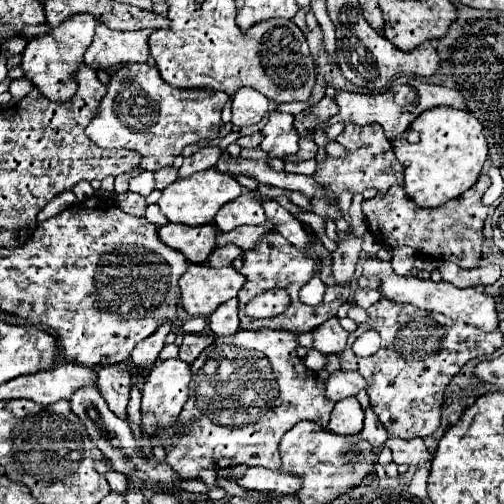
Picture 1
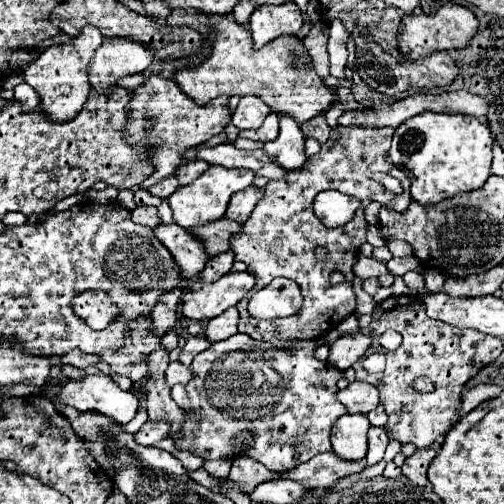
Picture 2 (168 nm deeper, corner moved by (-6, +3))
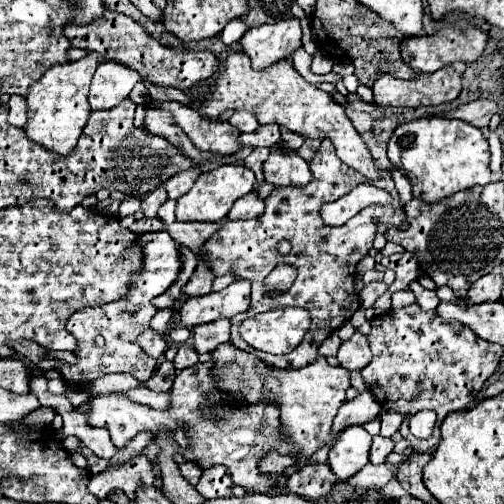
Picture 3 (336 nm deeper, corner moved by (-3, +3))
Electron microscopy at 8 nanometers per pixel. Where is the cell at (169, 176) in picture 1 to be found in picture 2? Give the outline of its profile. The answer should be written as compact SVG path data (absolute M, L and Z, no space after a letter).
M172 174L170 178L164 178L162 182L154 184L148 192L154 194L154 196L160 196L160 198L168 198L168 196L178 188L178 186L180 186L180 184L178 184L178 178Z

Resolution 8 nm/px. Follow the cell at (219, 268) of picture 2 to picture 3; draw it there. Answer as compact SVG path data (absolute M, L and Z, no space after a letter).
M199 260L195 274L183 286L183 294L187 294L187 296L203 296L203 294L209 294L213 280L215 280L215 276L213 276L211 268L207 266L207 262L205 260Z

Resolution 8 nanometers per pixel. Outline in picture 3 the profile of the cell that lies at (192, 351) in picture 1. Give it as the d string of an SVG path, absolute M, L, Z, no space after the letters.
M181 344L181 346L179 346L179 352L177 352L175 360L173 360L173 366L175 366L177 370L183 370L183 368L187 368L187 366L195 366L197 362L199 362L199 354L197 354L191 346Z

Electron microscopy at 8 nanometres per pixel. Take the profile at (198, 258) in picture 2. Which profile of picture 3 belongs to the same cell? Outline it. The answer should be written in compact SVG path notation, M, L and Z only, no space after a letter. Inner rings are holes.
M155 232L155 234L143 234L139 236L139 244L143 246L143 270L135 278L131 278L131 290L115 302L95 306L95 308L83 308L75 312L67 322L67 332L75 334L77 348L75 348L75 364L65 364L59 360L57 372L63 376L63 380L71 386L75 384L87 384L93 382L105 374L111 372L127 372L135 376L137 380L145 382L153 376L157 370L157 360L147 356L137 344L135 338L149 328L151 318L155 316L155 306L151 300L159 294L163 294L179 276L179 244L169 236L169 232ZM95 336L103 336L105 344L97 346Z

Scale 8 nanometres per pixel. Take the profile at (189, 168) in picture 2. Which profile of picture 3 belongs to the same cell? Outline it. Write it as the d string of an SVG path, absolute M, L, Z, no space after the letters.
M191 168L191 170L187 170L187 172L175 174L171 180L167 180L167 182L163 184L165 190L167 190L167 196L169 196L171 200L181 198L183 194L189 192L189 188L191 188L193 182L197 180L197 176L199 176L199 170L197 170L197 168Z

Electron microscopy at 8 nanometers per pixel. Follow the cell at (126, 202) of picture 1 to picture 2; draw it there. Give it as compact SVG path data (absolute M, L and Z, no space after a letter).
M138 204L134 210L132 210L132 220L136 224L146 224L150 228L156 228L160 224L160 218L158 218L158 212L154 206L144 206L144 204Z

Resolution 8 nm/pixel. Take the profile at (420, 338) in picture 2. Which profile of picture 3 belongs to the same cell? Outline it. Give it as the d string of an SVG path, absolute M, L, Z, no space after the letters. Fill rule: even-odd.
M417 304L401 310L389 310L383 316L373 318L371 328L371 364L361 370L365 384L381 408L397 410L407 418L399 432L409 440L415 452L427 452L441 440L439 426L443 418L451 412L465 410L487 378L497 370L503 348L481 340L473 330L467 330L467 326L459 322L443 322L435 310L425 312ZM425 408L437 412L437 424L431 438L419 440L409 432L409 416Z

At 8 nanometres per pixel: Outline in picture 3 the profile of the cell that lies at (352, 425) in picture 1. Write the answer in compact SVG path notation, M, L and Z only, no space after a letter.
M349 426L337 436L329 452L329 464L341 482L357 474L369 462L369 448L371 434L363 426Z

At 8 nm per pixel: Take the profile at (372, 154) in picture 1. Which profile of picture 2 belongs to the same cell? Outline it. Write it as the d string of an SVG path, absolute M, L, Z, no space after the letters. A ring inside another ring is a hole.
M336 126L328 138L328 142L322 144L320 152L306 160L306 166L302 170L290 170L282 180L270 180L264 188L264 196L254 208L248 222L244 222L242 232L234 234L230 244L235 255L235 261L241 261L248 266L248 272L254 274L258 280L272 280L276 276L286 276L294 280L304 296L302 310L294 316L262 322L248 314L248 294L242 298L242 302L236 306L240 312L238 332L246 332L256 340L268 340L268 342L286 342L288 338L302 338L302 340L314 340L320 338L326 330L336 328L348 314L356 308L356 296L353 290L354 272L348 266L354 264L356 252L366 242L366 220L364 220L364 208L370 200L378 200L380 204L404 212L412 200L410 196L410 178L406 170L394 166L390 162L388 150L392 142L392 128L342 128ZM374 172L386 172L396 176L404 192L394 194L376 180L372 180ZM332 188L338 192L360 192L360 208L356 210L356 216L340 226L340 228L326 228L318 216L312 210L312 202L318 192ZM264 204L264 206L262 206ZM260 220L260 222L258 222ZM316 246L326 246L330 252L330 258L326 262L318 262L314 256ZM334 270L342 270L345 280L338 286L332 286L328 282L330 274ZM268 326L274 326L274 334L262 334L268 332Z

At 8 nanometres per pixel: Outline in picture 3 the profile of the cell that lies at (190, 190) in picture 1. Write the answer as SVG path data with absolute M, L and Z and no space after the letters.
M227 164L211 172L203 172L195 180L193 188L177 200L177 220L179 222L219 222L227 216L235 200L239 200L241 196L253 190L253 184L255 184L255 174L245 166Z

